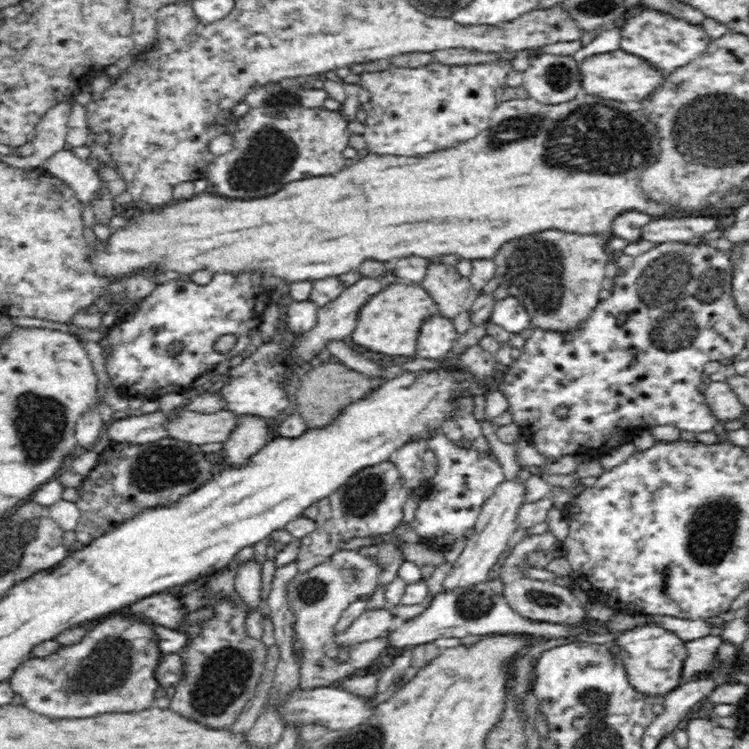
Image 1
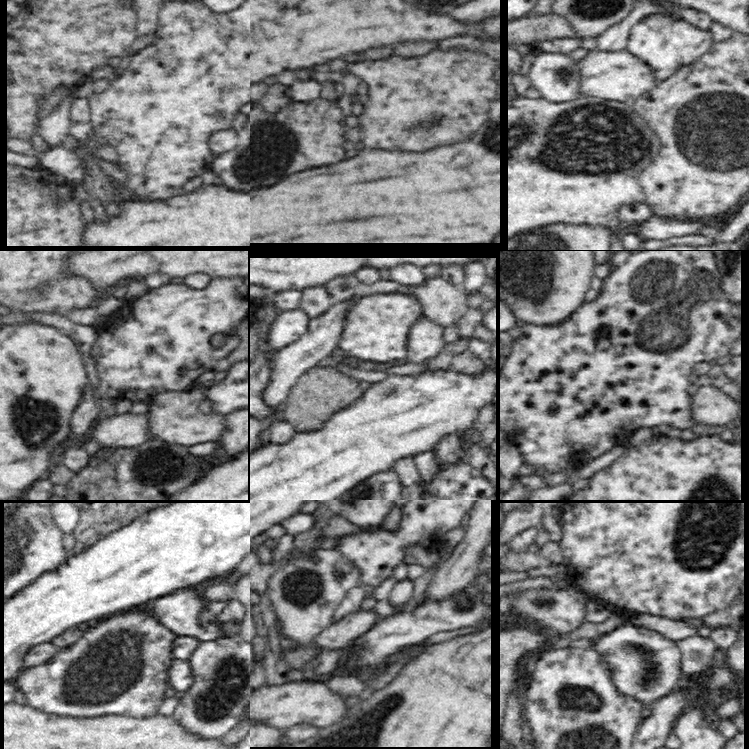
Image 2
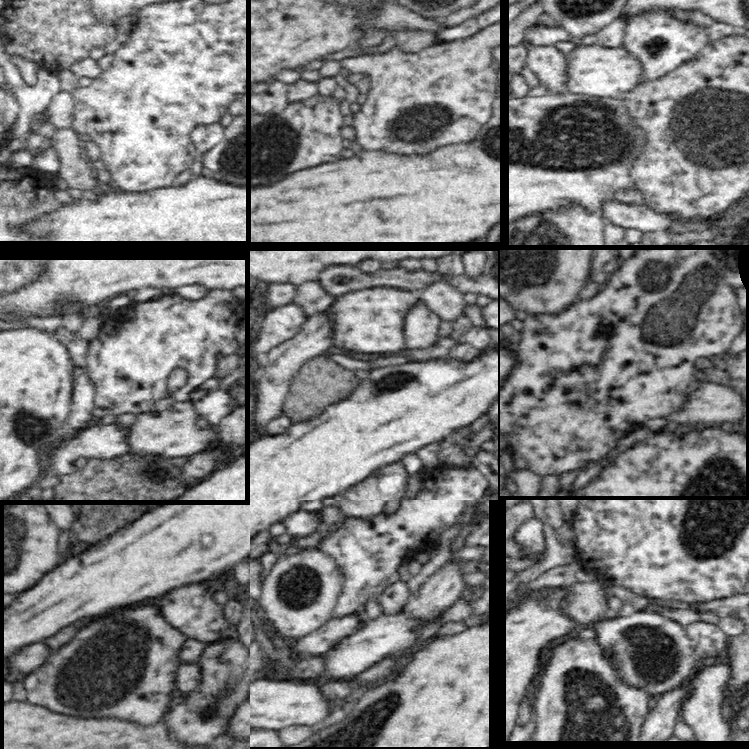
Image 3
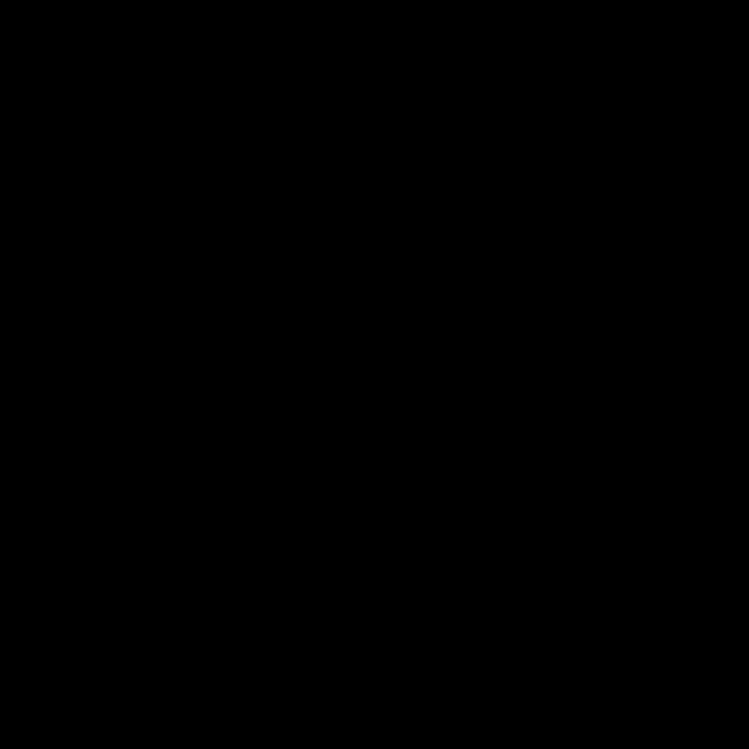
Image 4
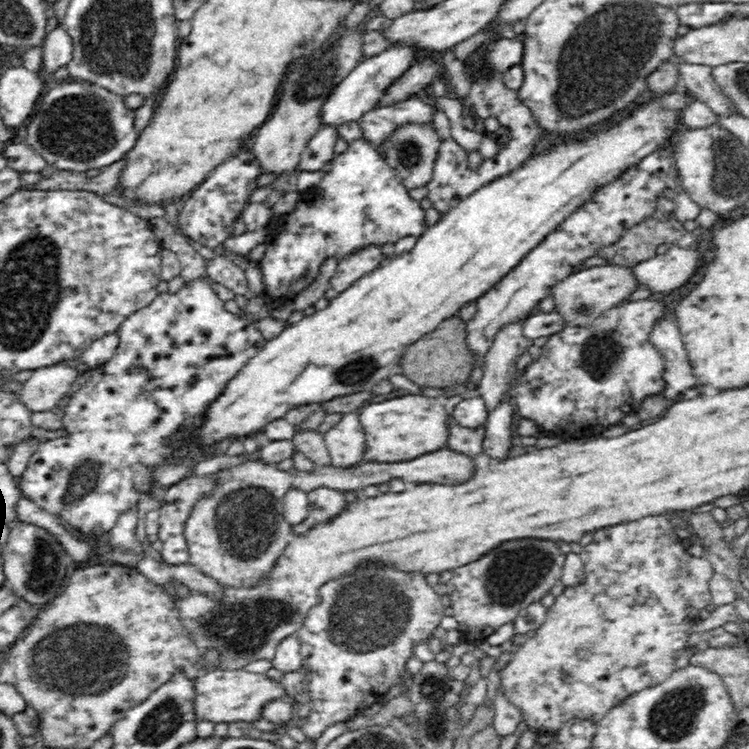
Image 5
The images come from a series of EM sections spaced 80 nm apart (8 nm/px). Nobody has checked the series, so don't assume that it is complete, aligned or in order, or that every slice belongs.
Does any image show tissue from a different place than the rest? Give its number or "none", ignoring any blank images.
none

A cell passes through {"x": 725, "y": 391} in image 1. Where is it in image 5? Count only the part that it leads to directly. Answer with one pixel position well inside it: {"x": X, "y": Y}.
{"x": 41, "y": 392}

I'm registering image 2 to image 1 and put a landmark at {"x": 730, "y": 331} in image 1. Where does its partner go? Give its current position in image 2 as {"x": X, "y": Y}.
{"x": 721, "y": 332}

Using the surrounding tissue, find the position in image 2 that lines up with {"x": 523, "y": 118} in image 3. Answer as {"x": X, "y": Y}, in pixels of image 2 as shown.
{"x": 522, "y": 123}

